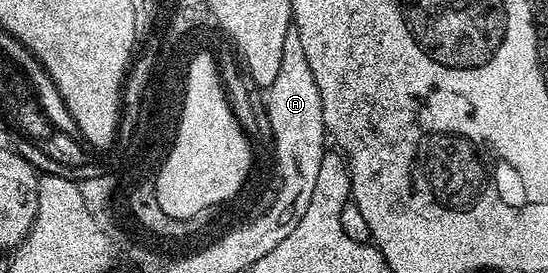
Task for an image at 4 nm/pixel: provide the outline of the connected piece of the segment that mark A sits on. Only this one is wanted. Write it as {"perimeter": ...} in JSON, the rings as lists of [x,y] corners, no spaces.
{"perimeter":[[[293,27],[285,35],[285,47],[281,50],[281,68],[277,70],[277,79],[273,79],[271,86],[266,89],[265,97],[267,97],[265,108],[271,113],[271,119],[266,124],[269,126],[272,139],[275,140],[275,165],[279,168],[279,190],[273,193],[271,197],[271,206],[269,207],[269,210],[271,210],[271,221],[269,221],[271,231],[269,231],[269,237],[275,237],[275,241],[280,243],[291,234],[293,227],[297,227],[297,223],[301,223],[301,215],[305,215],[305,213],[309,211],[309,199],[313,199],[313,186],[317,183],[317,175],[321,175],[321,159],[329,145],[327,124],[323,121],[323,112],[321,111],[321,91],[317,91],[317,79],[313,79],[313,70],[309,67],[305,50],[301,47],[301,35],[297,35],[297,31]]]}

